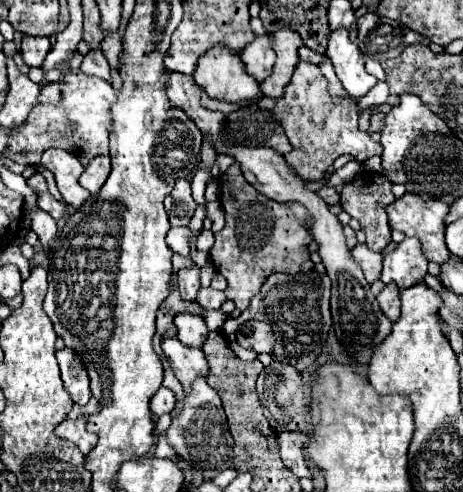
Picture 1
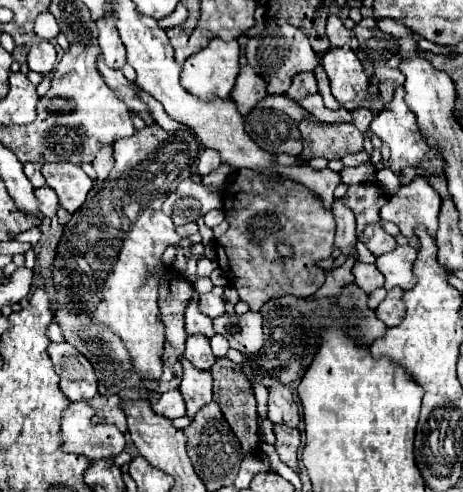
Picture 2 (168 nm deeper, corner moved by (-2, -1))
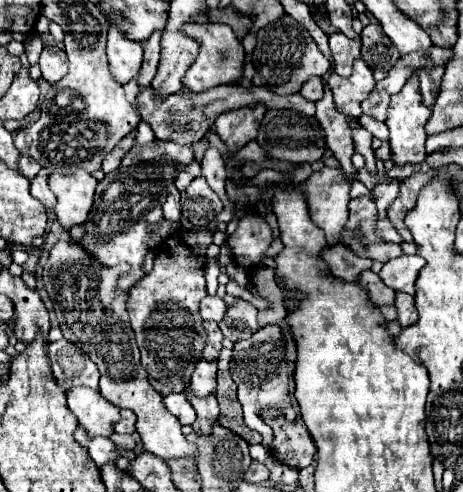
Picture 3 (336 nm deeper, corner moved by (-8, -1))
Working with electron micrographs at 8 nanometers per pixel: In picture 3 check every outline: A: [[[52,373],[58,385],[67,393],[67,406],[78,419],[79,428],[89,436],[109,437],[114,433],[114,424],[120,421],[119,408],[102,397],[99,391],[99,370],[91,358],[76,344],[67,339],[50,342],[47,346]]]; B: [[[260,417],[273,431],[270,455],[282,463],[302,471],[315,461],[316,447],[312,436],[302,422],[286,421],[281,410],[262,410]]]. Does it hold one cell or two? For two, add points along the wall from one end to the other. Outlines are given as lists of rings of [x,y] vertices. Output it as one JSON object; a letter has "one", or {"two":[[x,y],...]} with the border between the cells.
{"A":{"two":[[98,391],[80,385],[72,387],[66,392]]},"B":"one"}

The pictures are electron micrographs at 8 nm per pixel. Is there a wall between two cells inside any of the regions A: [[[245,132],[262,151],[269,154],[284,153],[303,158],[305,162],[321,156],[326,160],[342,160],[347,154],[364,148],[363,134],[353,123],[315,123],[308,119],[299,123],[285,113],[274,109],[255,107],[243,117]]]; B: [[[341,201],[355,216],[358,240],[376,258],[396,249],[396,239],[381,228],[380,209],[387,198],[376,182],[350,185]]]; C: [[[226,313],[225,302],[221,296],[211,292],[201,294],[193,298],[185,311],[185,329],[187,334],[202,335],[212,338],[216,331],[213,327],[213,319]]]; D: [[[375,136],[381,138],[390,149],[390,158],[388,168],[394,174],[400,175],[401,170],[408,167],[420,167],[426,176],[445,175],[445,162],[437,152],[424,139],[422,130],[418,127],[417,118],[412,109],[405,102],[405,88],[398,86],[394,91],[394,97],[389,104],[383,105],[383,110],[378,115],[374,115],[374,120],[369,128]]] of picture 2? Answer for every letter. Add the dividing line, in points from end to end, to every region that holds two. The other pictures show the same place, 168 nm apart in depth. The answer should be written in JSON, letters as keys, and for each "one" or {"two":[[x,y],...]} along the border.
{"A":{"two":[[299,123],[298,128],[302,140],[301,155]]},"B":"one","C":{"two":[[198,296],[198,309],[203,314],[213,318]]},"D":"one"}

